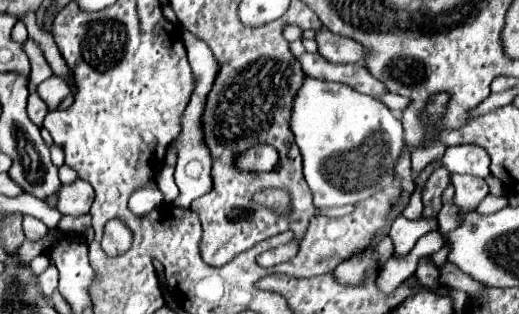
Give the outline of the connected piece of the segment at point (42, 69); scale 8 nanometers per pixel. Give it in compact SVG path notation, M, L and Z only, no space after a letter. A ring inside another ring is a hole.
M28 38L28 40L22 44L22 48L24 48L24 52L30 56L30 64L32 64L32 86L30 86L30 92L34 92L40 82L44 82L46 78L52 76L52 68L50 68L50 64L48 64L46 58L44 58L42 48L40 48L34 40Z

